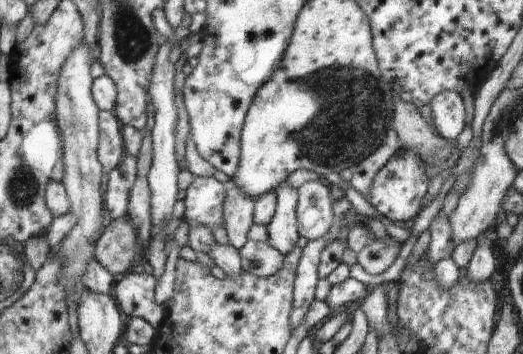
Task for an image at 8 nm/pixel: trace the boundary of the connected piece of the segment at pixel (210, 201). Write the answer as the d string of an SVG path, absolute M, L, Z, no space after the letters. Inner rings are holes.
M196 176L186 189L184 219L207 226L211 231L223 226L226 189L214 176Z

